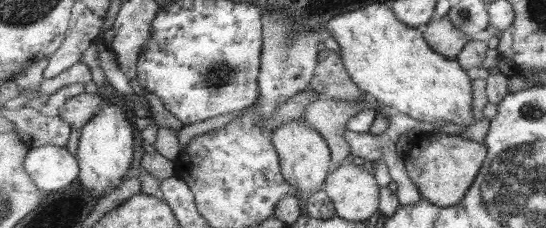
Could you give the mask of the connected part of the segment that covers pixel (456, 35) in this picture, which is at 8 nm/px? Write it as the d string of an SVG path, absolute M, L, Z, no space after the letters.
M449 19L434 20L427 26L420 27L424 38L437 52L455 60L471 41L464 31L460 31Z

